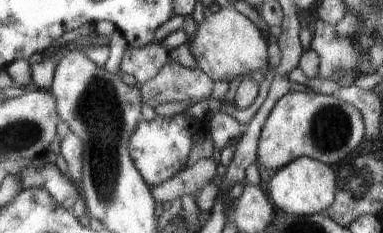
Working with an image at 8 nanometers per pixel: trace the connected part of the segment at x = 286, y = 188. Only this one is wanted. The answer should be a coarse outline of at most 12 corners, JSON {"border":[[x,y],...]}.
{"border":[[307,156],[271,174],[275,210],[313,216],[334,203],[335,173]]}

